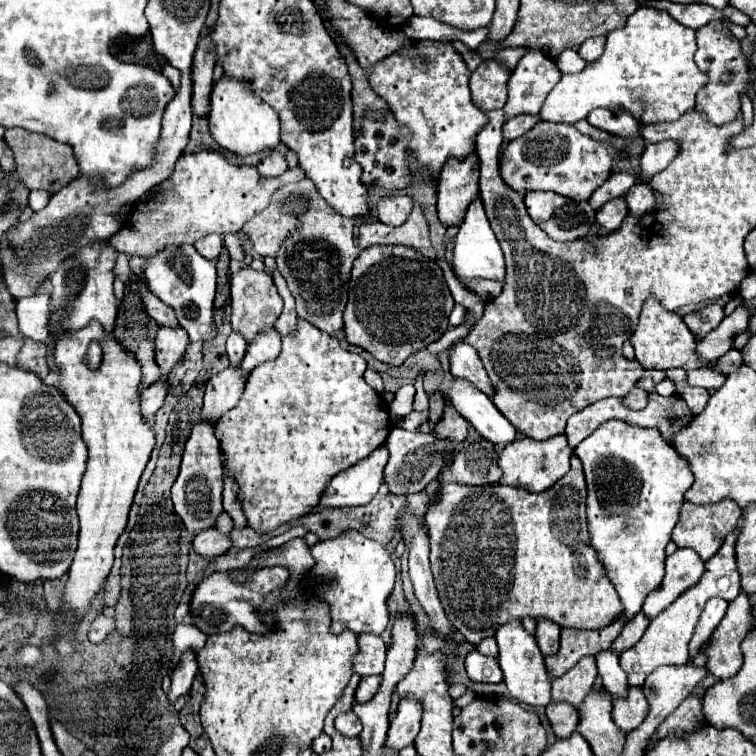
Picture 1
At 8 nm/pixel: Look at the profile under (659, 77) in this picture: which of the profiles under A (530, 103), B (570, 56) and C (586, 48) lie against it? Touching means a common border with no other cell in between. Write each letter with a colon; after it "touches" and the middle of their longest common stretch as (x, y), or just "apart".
A: touches (549, 92)
B: touches (576, 72)
C: touches (602, 52)

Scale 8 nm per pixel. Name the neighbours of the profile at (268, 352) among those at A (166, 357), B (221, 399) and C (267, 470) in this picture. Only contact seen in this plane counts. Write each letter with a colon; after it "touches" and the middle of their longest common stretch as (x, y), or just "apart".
A: apart
B: touches (242, 371)
C: touches (270, 360)

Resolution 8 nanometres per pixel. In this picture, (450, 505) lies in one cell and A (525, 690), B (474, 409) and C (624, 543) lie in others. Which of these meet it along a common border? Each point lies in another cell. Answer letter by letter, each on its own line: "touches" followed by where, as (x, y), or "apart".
A: touches (505, 624)
B: touches (484, 436)
C: touches (589, 535)

